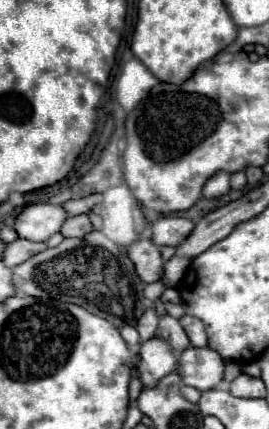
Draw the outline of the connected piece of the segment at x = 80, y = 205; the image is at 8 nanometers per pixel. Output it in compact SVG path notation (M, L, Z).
M97 193L97 195L89 195L89 197L85 197L85 199L67 201L67 203L63 203L61 207L67 211L67 215L81 215L81 213L87 213L93 205L101 203L101 199L103 199L103 197Z

